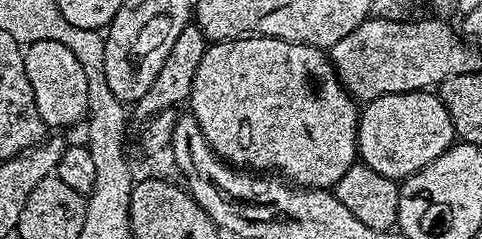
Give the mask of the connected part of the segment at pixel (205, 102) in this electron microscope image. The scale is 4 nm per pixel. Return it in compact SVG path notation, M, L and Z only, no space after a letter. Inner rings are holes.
M246 36L209 43L198 65L198 74L194 74L191 104L190 115L198 122L213 152L241 170L279 174L302 188L328 190L352 164L357 163L358 104L336 77L336 69L325 49L269 36Z

